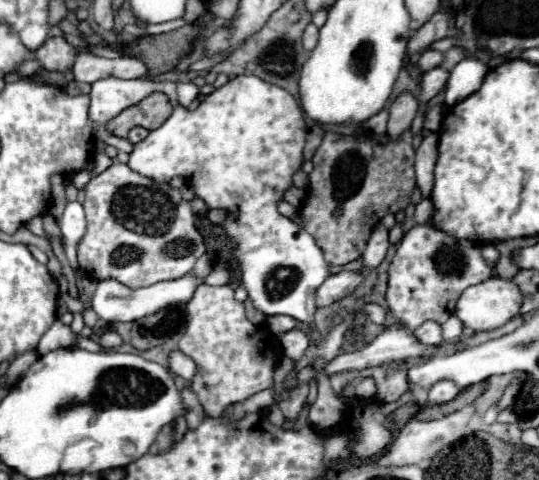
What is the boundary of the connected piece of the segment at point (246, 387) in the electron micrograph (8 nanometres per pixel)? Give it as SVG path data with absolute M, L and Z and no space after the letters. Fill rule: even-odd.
M231 285L197 287L193 299L187 303L187 331L179 341L179 351L197 363L191 389L209 417L221 417L227 405L271 389L275 361L281 355L277 339L245 317L243 303L235 299Z

